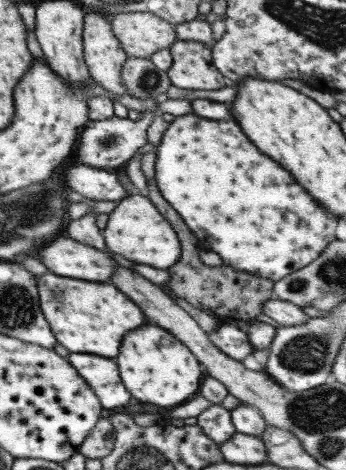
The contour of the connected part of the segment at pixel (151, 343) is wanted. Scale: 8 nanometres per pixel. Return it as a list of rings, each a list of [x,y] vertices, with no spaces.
[[[143,325],[127,333],[127,337],[123,337],[119,345],[115,363],[119,367],[119,377],[125,385],[124,388],[131,393],[131,397],[139,399],[141,403],[170,409],[187,400],[187,395],[195,395],[200,386],[199,381],[205,376],[204,372],[201,373],[203,367],[187,351],[187,347],[155,325]]]

